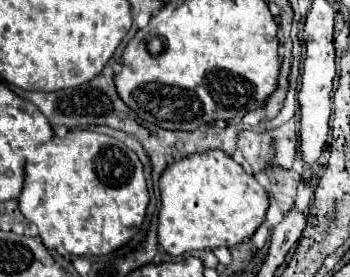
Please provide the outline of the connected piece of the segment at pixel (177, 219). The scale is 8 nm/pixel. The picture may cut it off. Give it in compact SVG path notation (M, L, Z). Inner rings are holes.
M207 150L175 160L163 170L159 190L161 210L157 240L171 256L189 250L213 250L219 246L231 248L243 238L255 234L269 208L265 188L223 150Z

